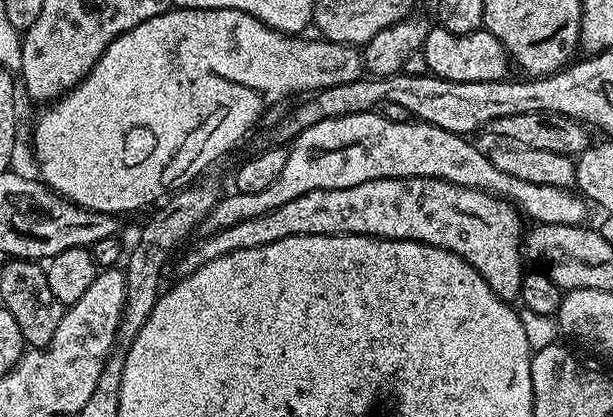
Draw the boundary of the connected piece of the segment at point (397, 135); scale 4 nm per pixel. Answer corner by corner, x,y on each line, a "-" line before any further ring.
360,112
347,114
343,118
327,118
323,122
315,122
315,126
307,126
288,145
289,157
287,166
279,173
279,178
267,186
267,190
259,190
259,194
243,194
233,190
231,194
222,195
211,211
207,214
203,228
206,233
218,232
220,228
235,226
235,222
247,222
247,218
259,218
259,214
267,214
285,206
287,202
295,202
295,198
303,198
303,194
311,194
315,190
343,190
347,186
359,186
359,182
375,182
383,178
439,178
464,188
474,188
480,192
489,192
492,196
500,196
509,201
518,212
530,221
539,224
572,224
584,225
585,215
590,205
576,191
557,186
535,186
535,182
523,182
523,178
511,178
511,174
503,174
499,166
495,166
488,155
485,156
472,144
472,139
455,134
451,130
443,130
439,126
422,124
416,118
408,118
405,122
391,122
390,118
381,116
380,112

